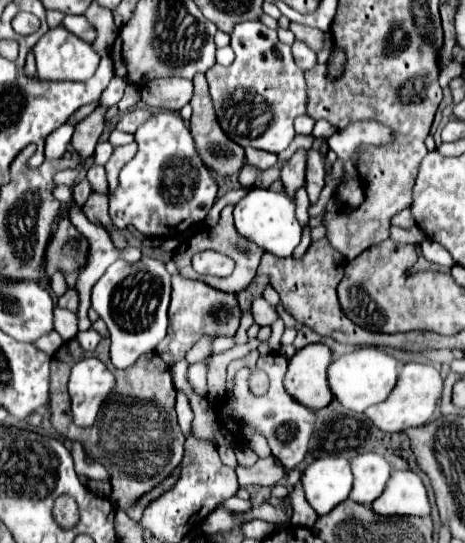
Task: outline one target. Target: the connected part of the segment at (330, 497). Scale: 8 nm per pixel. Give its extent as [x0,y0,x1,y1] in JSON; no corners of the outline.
[301,457,351,515]

